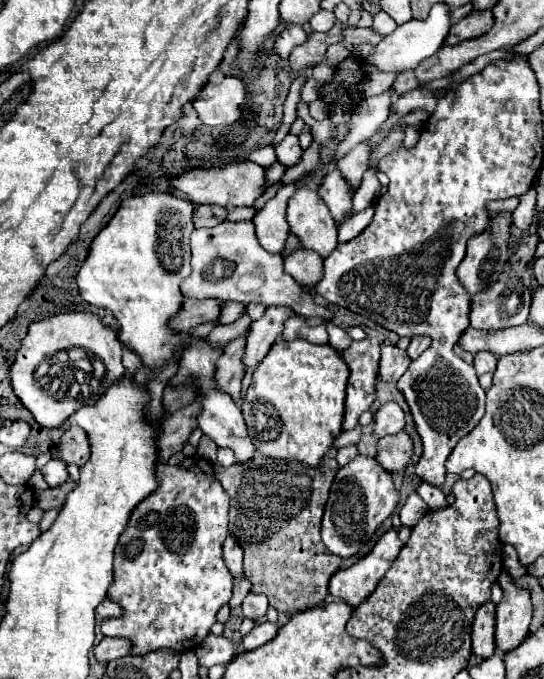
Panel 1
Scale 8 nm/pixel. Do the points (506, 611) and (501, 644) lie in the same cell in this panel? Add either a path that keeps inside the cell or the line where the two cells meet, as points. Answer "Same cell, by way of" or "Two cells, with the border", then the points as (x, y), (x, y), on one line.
Same cell, by way of (500, 623)

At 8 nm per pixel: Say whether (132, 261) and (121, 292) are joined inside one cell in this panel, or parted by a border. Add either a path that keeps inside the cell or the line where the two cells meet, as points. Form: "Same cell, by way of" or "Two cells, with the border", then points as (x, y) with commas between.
Same cell, by way of (124, 277)

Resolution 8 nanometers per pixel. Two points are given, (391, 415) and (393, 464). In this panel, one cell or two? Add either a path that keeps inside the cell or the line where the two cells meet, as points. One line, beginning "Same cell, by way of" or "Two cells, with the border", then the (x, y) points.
Two cells, with the border (380, 439), (382, 439), (384, 436), (398, 434), (398, 432), (401, 432), (404, 429)

